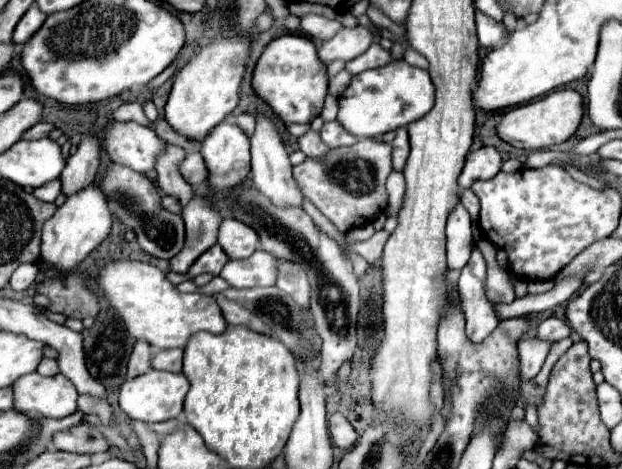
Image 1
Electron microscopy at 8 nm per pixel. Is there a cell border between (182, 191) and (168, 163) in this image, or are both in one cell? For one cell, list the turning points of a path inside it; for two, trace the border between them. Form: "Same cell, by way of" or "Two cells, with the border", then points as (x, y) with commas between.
Same cell, by way of (173, 177)

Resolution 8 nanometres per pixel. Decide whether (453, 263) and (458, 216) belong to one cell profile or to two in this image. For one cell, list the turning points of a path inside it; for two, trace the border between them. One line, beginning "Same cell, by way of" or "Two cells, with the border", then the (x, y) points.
Same cell, by way of (463, 220)

